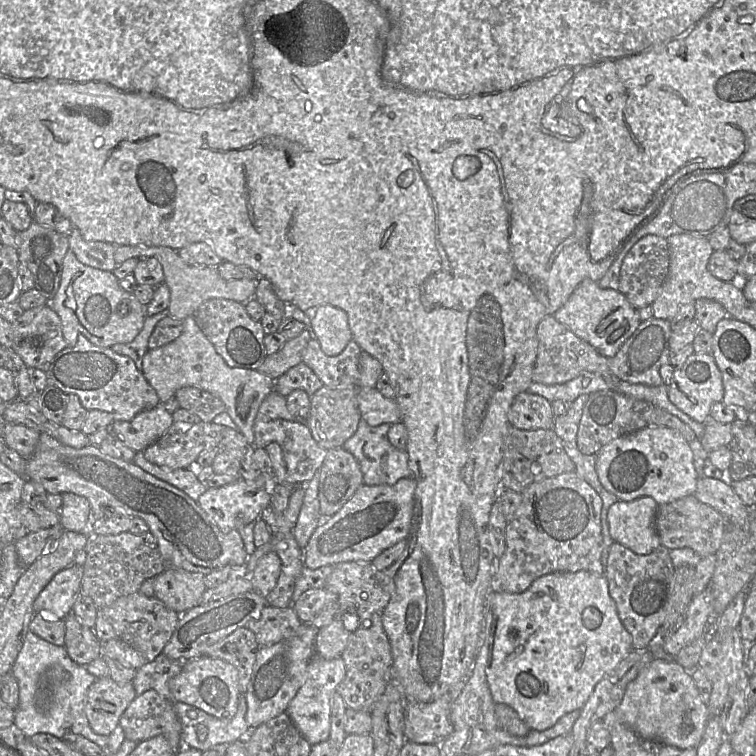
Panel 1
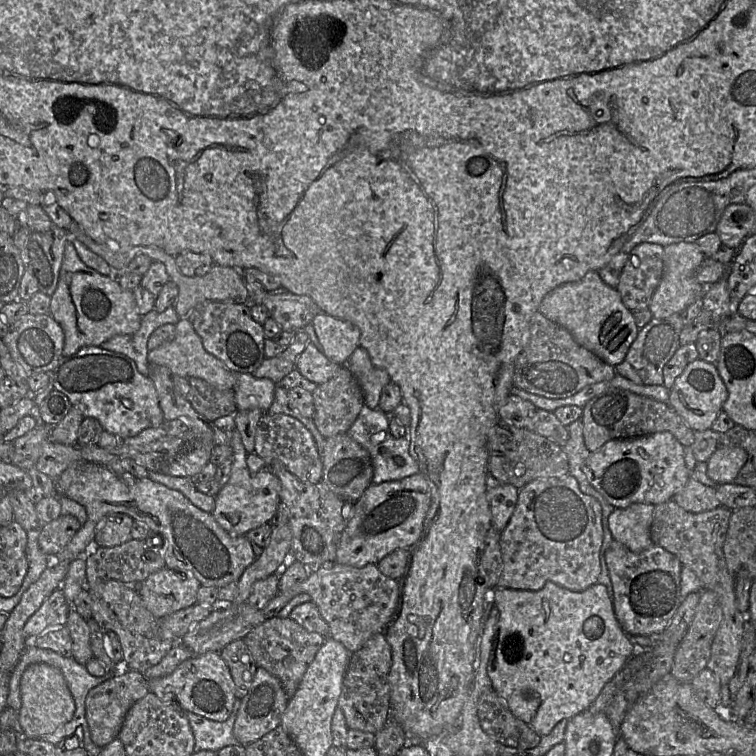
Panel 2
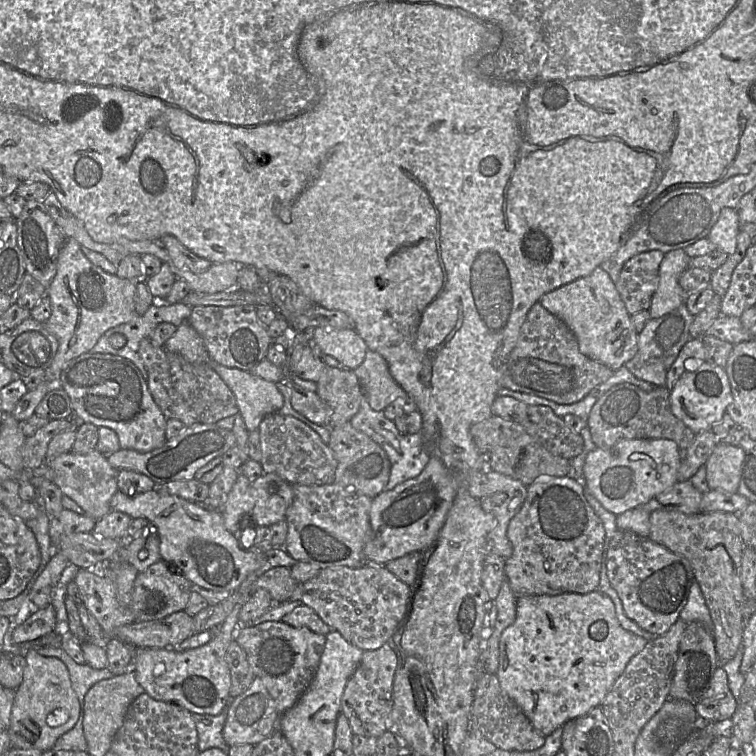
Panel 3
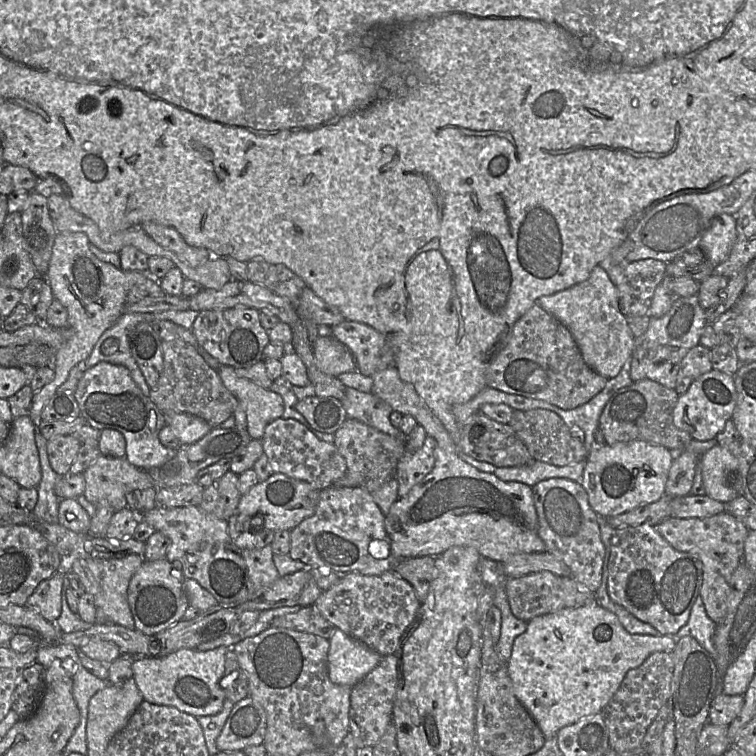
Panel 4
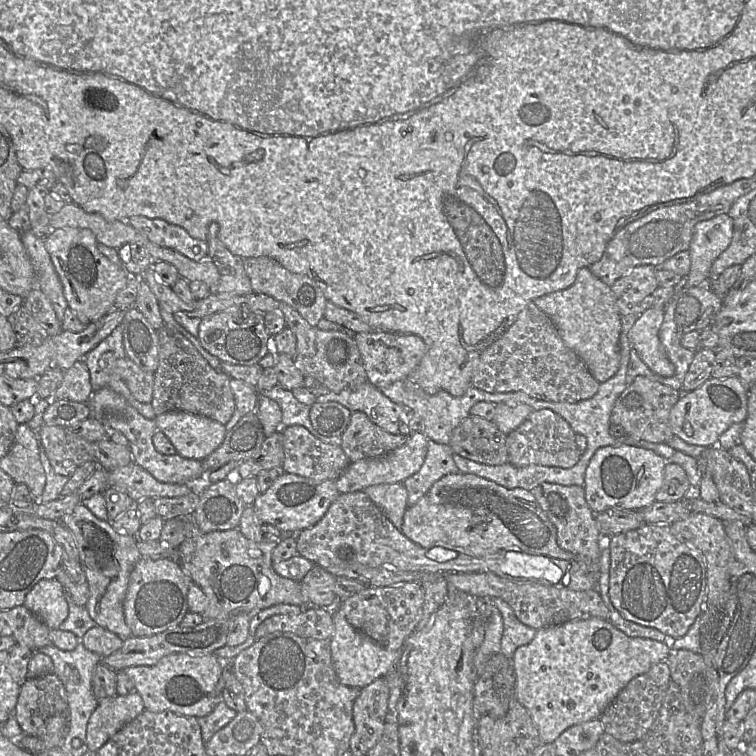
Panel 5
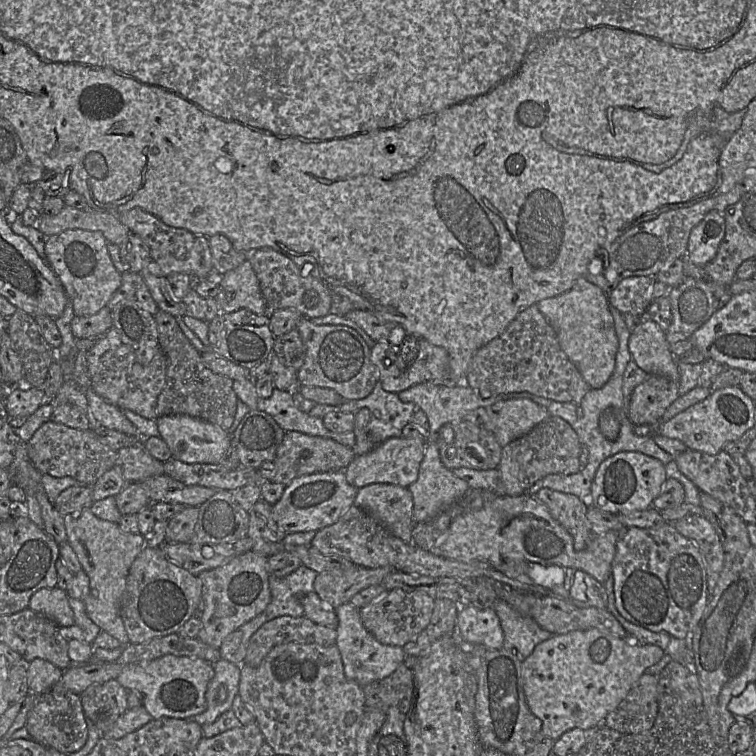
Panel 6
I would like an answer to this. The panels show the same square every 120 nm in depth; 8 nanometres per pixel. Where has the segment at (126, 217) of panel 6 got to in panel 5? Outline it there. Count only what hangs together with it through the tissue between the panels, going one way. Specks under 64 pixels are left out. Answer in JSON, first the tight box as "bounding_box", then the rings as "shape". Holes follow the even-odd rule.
{"bounding_box":[127,216,208,261],"shape":[[[133,216],[127,222],[154,244],[173,249],[193,261],[208,258],[205,240],[193,238],[184,228],[158,218]]]}

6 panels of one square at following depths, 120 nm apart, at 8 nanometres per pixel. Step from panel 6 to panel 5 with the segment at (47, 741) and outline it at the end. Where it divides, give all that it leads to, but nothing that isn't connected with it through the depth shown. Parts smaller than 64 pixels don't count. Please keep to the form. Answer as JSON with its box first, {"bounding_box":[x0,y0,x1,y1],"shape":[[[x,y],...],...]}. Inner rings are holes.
{"bounding_box":[13,673,67,736],"shape":[[[49,673],[24,681],[13,715],[23,734],[39,736],[50,718],[65,715],[67,711],[65,688],[54,673]]]}

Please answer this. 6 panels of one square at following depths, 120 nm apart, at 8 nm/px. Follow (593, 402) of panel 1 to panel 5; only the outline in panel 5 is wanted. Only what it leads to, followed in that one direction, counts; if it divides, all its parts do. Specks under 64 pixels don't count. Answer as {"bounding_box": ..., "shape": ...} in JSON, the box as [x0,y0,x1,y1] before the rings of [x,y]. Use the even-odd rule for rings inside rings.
{"bounding_box":[609,376,681,444],"shape":[[[637,376],[616,399],[610,415],[609,432],[614,438],[623,437],[623,430],[629,437],[651,443],[667,444],[673,434],[669,416],[673,406],[681,396],[681,391],[653,381],[645,376]]]}

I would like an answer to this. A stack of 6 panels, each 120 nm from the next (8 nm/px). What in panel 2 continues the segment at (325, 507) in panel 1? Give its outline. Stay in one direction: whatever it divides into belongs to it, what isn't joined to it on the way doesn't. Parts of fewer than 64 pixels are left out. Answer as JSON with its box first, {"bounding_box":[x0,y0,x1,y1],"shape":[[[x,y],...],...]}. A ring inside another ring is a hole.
{"bounding_box":[322,433,373,503],"shape":[[[348,433],[334,435],[326,439],[322,452],[322,479],[334,494],[348,503],[357,501],[372,484],[373,463],[369,452],[354,441]]]}

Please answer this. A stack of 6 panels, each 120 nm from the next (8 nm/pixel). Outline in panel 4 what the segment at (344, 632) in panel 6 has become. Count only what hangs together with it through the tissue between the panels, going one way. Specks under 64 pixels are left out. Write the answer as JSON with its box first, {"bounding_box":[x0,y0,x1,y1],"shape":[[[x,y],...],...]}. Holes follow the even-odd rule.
{"bounding_box":[328,628,383,686],"shape":[[[335,628],[329,642],[328,676],[338,685],[354,686],[383,657],[339,628]]]}

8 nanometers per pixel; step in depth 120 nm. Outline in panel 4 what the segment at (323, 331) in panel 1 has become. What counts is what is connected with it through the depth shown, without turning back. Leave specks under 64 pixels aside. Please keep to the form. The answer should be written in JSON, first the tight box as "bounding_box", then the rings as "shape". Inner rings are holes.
{"bounding_box":[314,333,357,377],"shape":[[[321,333],[314,342],[314,357],[324,374],[338,377],[344,372],[357,370],[351,351],[331,333]]]}

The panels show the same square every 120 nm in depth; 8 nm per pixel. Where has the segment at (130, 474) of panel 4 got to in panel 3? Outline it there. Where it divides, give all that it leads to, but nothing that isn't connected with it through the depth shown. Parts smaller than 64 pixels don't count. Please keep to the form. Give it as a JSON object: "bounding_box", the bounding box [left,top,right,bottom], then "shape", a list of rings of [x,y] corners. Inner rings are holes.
{"bounding_box":[45,449,120,520],"shape":[[[96,449],[86,454],[78,454],[72,450],[45,463],[54,471],[53,483],[63,495],[73,499],[87,516],[99,520],[111,511],[110,501],[119,490],[117,475],[120,469],[113,467],[105,454]]]}

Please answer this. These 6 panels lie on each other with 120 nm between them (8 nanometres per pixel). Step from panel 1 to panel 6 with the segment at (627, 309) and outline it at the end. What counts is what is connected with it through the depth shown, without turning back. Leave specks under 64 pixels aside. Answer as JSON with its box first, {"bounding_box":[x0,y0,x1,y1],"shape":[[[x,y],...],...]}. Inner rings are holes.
{"bounding_box":[536,278,618,388],"shape":[[[578,278],[567,292],[536,303],[554,329],[560,348],[591,388],[602,387],[615,368],[618,338],[609,311],[608,295],[585,278]]]}

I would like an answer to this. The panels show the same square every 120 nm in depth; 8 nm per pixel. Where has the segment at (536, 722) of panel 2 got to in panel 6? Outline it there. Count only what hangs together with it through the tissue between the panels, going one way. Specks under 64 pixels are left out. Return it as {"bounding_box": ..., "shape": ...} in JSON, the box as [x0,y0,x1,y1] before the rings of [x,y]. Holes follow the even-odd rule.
{"bounding_box":[522,628,665,741],"shape":[[[596,628],[552,635],[536,645],[533,652],[522,661],[527,704],[531,712],[542,721],[543,734],[553,741],[571,729],[589,729],[605,719],[625,698],[646,669],[656,664],[664,654],[665,651],[656,645],[618,638]]]}

